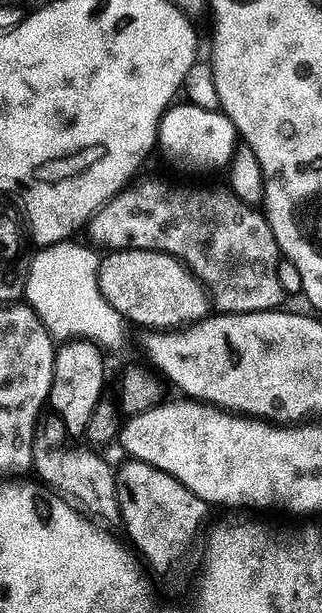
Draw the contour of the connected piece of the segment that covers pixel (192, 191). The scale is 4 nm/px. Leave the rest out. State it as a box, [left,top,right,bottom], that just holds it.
[176,184,288,314]

